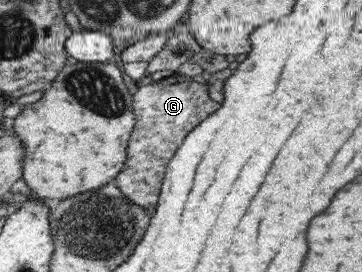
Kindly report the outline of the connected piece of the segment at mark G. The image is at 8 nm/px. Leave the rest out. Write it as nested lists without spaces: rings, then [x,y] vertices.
[[[175,73],[139,86],[131,96],[135,124],[127,143],[128,158],[122,172],[116,176],[118,184],[115,182],[115,186],[132,204],[144,208],[150,214],[158,200],[166,164],[183,139],[219,106],[219,102],[208,97],[206,90],[205,85],[181,78]]]

